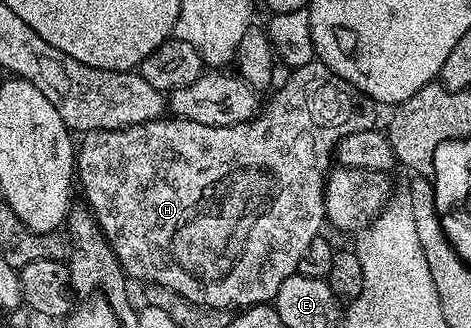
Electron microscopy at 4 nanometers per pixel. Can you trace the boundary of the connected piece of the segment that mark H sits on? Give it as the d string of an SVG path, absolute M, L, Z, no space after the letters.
M314 60L290 69L288 73L289 79L274 92L273 99L269 103L265 102L260 113L247 122L227 127L207 127L205 124L193 123L189 119L162 116L153 122L135 124L122 130L91 130L82 137L85 138L82 142L80 139L79 149L75 154L75 178L79 183L80 193L81 190L85 193L84 201L101 226L106 241L112 245L113 253L121 261L122 270L130 279L142 278L142 283L155 285L169 282L167 288L173 289L175 286L189 286L193 278L201 278L201 282L205 282L205 278L217 278L217 274L225 274L225 266L229 266L228 261L232 254L233 240L242 239L244 234L248 233L249 225L252 225L252 213L255 212L257 205L260 205L261 197L265 194L265 178L261 178L261 170L257 170L257 162L261 162L261 158L249 158L249 142L257 142L257 138L265 142L265 130L269 130L273 122L277 122L277 126L281 126L281 122L285 122L285 126L341 126L341 130L351 130L353 133L372 130L378 125L378 103L363 92L359 92L359 88L347 84L347 80L343 80L335 72L331 72L331 68L327 68L324 62Z

